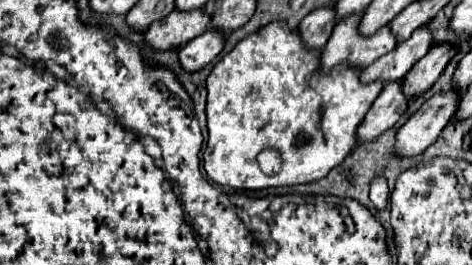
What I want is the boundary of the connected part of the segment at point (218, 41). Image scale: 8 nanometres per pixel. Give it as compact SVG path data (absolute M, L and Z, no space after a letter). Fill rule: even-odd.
M207 29L203 35L189 41L179 51L179 63L185 71L195 73L203 69L207 63L211 63L223 49L223 35L217 29Z

